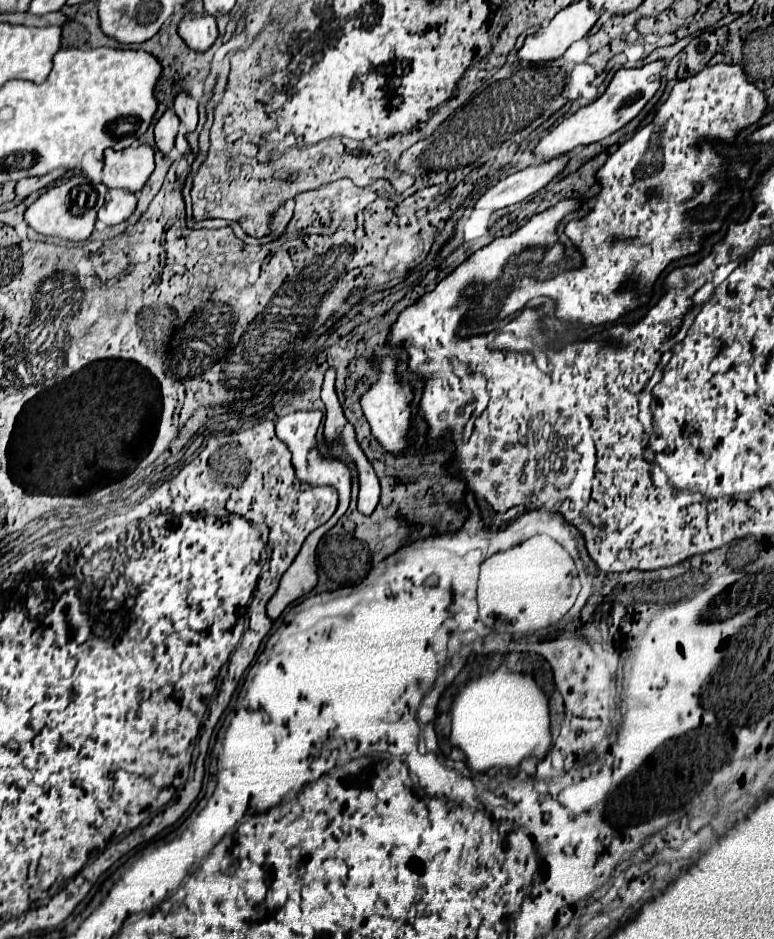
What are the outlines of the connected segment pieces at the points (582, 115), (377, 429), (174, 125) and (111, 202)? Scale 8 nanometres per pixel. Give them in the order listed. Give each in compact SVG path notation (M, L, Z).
M655 60L651 64L645 64L641 68L621 68L615 72L611 84L607 86L605 94L597 98L593 104L577 110L567 120L563 120L557 128L553 128L535 148L535 154L539 160L549 160L559 154L565 154L577 146L587 146L591 142L603 140L605 136L613 134L621 126L625 126L629 120L633 120L645 104L655 96L655 92L661 86L661 70L665 68L665 60Z
M381 358L379 364L381 364L381 376L371 386L371 390L361 398L361 406L363 406L365 418L371 424L373 436L383 444L385 450L397 454L397 452L403 452L407 448L405 434L407 434L407 428L409 428L409 418L411 418L409 402L411 402L413 394L411 394L409 386L397 384L397 378L395 378L395 360L393 358Z
M167 108L167 112L159 118L159 122L155 124L155 142L157 148L169 156L171 148L175 146L175 136L179 132L179 118L173 112L173 108Z
M109 190L105 206L99 212L99 220L107 226L125 222L137 208L137 196L125 190Z

